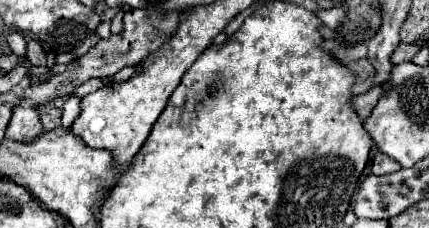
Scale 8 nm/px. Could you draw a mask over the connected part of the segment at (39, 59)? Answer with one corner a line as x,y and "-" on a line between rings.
26,37
26,43
28,43
28,51
26,51
26,57
28,57
28,61
32,63
32,65
46,65
46,53
42,51
42,47
40,47
40,43
36,41
36,39
32,39
32,37

